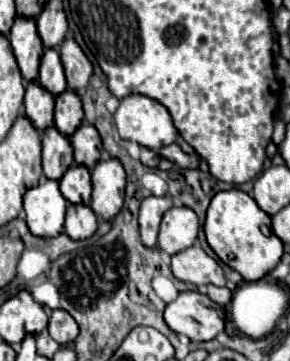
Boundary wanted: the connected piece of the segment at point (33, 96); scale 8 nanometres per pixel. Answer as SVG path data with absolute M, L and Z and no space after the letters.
M31 80L25 90L25 116L33 122L37 130L45 130L53 124L51 110L55 104L55 96L45 90L39 80Z

